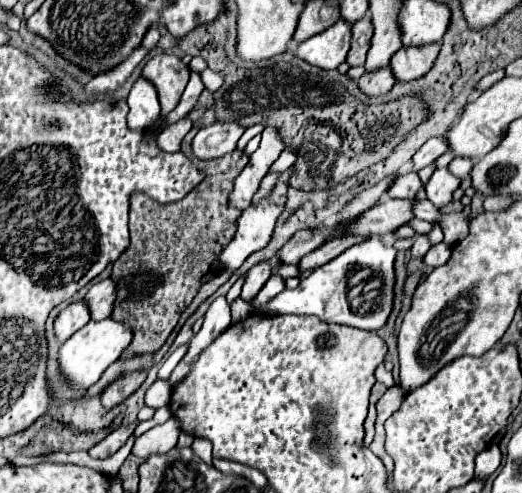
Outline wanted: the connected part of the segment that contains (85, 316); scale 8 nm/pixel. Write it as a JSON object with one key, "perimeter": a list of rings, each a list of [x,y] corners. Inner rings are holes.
{"perimeter":[[[80,298],[80,300],[68,304],[54,322],[58,340],[66,342],[74,332],[78,332],[84,324],[88,324],[88,320],[90,320],[90,308],[88,308],[86,298]]]}

